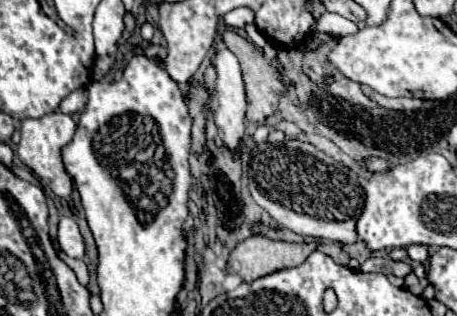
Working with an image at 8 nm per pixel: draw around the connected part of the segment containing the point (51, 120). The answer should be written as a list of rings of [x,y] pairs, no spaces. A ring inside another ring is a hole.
[[[59,111],[49,113],[41,119],[25,119],[19,129],[21,131],[21,141],[17,145],[19,159],[29,169],[33,169],[33,173],[41,179],[41,183],[47,185],[59,197],[69,197],[73,191],[73,179],[65,171],[65,165],[61,159],[61,147],[65,147],[65,143],[71,143],[75,129],[77,129],[75,121],[69,115],[63,115]]]

